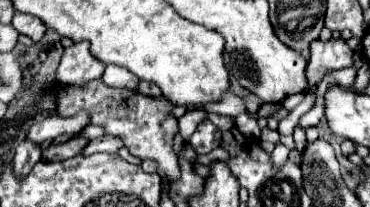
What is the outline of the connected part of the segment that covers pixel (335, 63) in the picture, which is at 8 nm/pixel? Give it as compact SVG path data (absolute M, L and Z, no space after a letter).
M342 38L312 42L310 60L306 66L306 78L310 82L310 88L324 76L328 68L346 68L346 66L352 66L352 50Z

